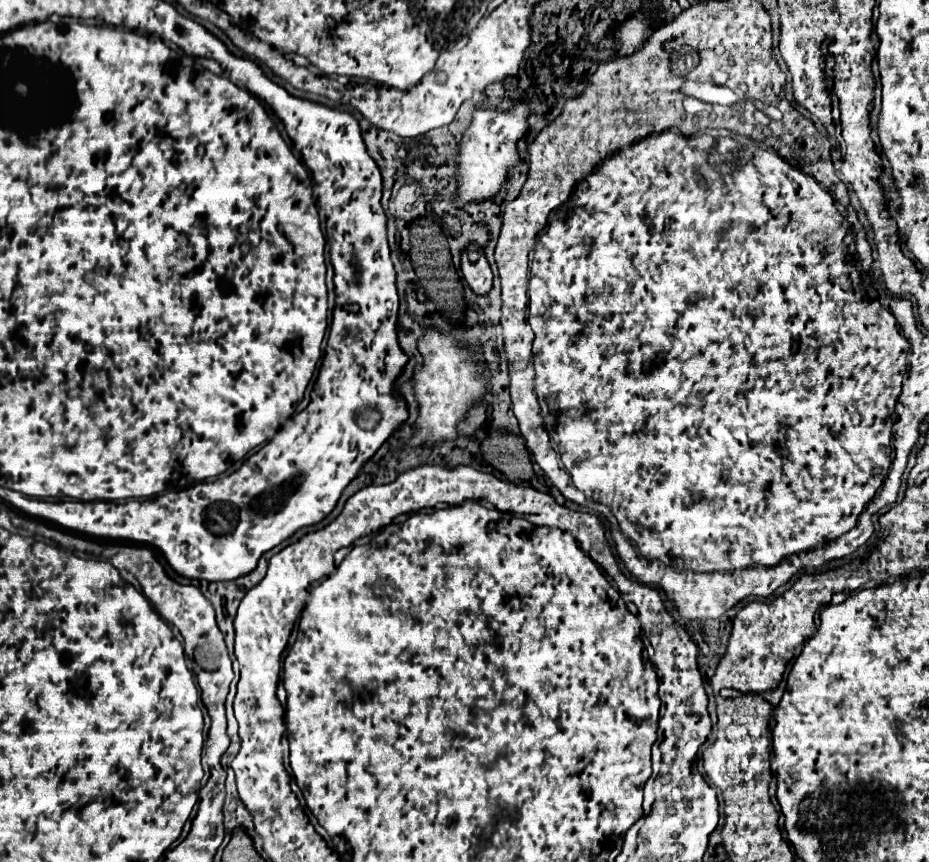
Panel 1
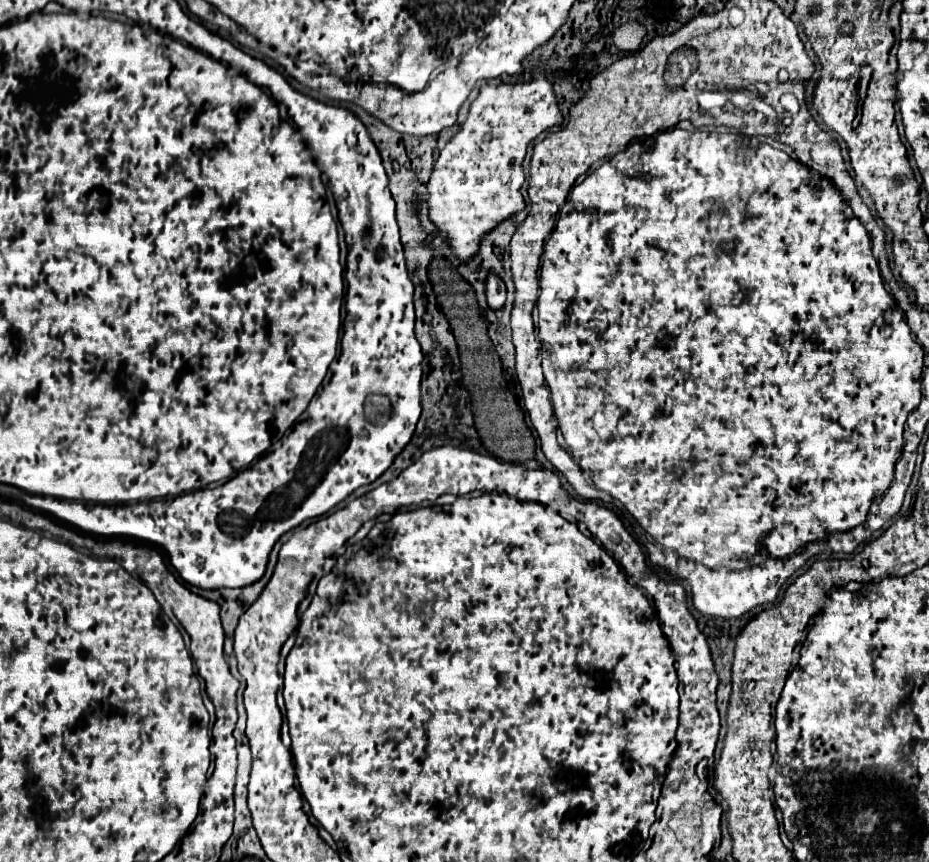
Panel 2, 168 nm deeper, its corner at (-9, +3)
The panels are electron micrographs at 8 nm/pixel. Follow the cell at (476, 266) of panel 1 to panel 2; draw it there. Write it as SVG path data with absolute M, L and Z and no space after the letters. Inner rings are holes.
M495 274L487 278L487 302L493 310L501 310L505 306L505 284Z

